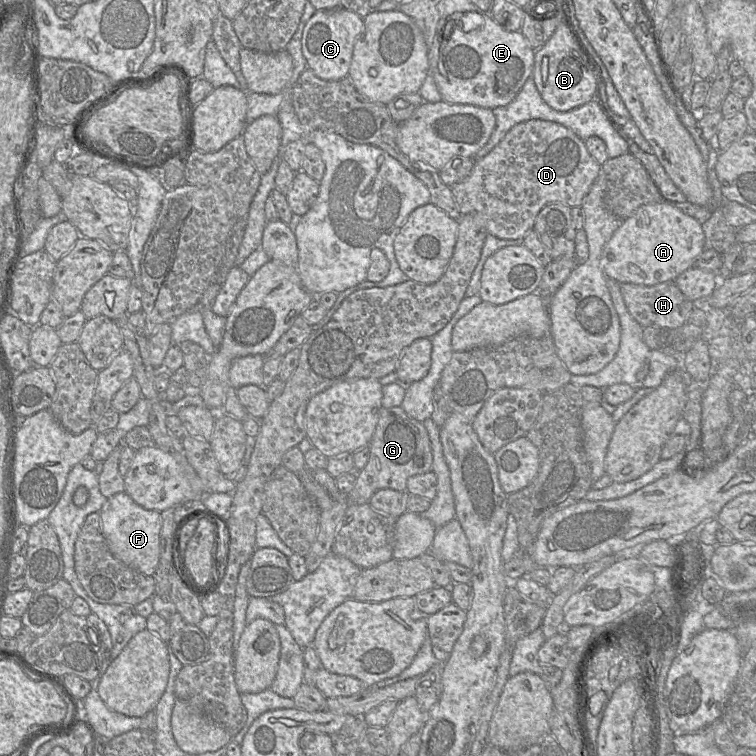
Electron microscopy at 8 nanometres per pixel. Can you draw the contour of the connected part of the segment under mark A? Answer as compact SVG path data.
M662 200L639 207L605 244L600 264L607 278L618 283L653 286L675 279L690 267L705 248L702 225L672 203Z

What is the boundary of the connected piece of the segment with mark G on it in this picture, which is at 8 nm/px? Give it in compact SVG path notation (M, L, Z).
M401 406L382 408L373 437L369 443L367 464L357 472L353 489L346 499L350 504L369 503L371 496L380 489L407 490L407 479L432 471L432 447L424 424L410 417Z

